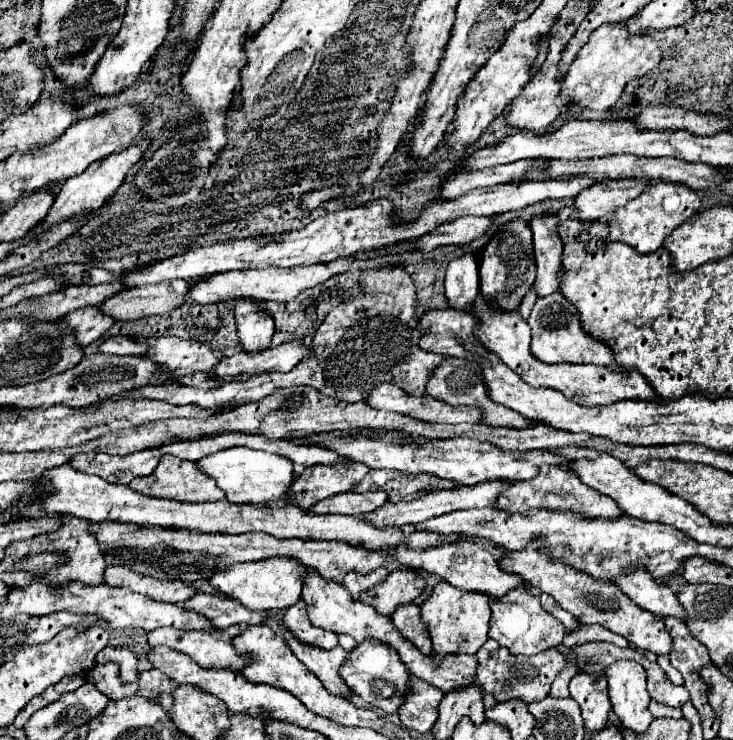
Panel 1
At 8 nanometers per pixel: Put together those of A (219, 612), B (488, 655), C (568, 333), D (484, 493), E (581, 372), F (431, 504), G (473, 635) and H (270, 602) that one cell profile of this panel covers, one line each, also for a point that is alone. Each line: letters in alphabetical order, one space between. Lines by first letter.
A
B
C
D F
E
G
H

